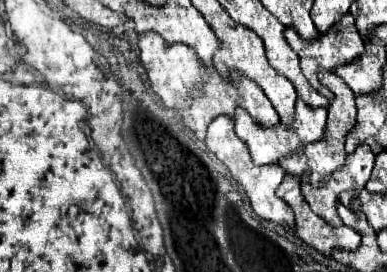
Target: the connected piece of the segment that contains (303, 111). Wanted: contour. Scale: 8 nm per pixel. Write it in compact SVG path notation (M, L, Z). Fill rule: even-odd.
M299 97L295 101L295 115L293 115L293 123L291 125L279 123L277 127L263 127L263 125L255 123L253 117L247 111L243 111L241 107L235 109L235 133L237 133L237 137L241 141L247 143L255 165L277 163L283 155L291 155L297 147L305 147L309 143L319 141L323 137L323 133L325 133L325 123L327 123L327 109L323 109L323 107L317 107L317 109L309 107Z

